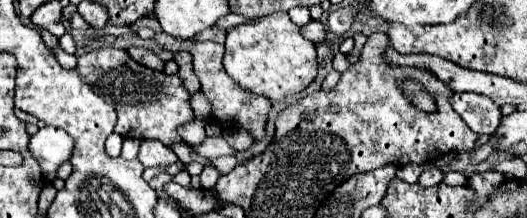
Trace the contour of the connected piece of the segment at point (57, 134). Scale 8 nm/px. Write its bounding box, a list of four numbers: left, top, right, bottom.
[27,127,73,181]

